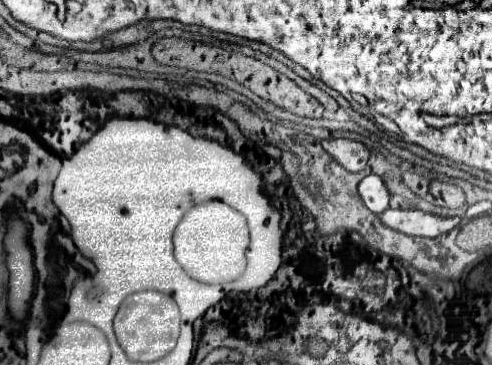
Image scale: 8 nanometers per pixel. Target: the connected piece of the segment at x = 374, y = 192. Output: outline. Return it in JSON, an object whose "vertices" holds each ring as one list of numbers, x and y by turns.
{"vertices":[[369,174,359,182,359,194,365,206,375,214,381,214,389,206,389,190,377,174]]}

